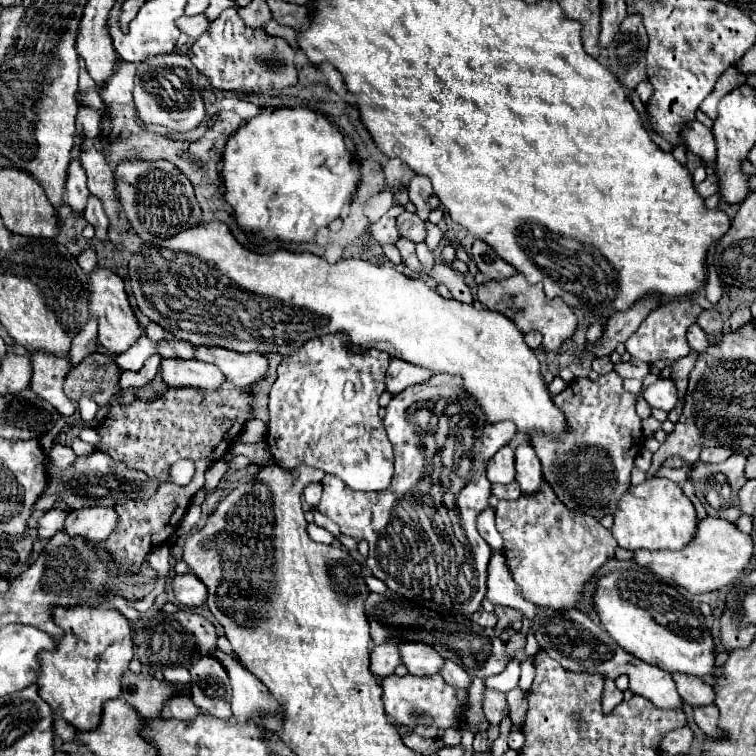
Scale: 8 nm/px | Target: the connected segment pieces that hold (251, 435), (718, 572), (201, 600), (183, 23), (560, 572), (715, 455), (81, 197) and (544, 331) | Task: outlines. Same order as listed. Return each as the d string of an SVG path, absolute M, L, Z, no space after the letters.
M251 420L251 424L245 424L245 432L239 436L239 442L243 444L253 444L261 442L265 438L265 422L261 420Z
M707 516L699 520L697 532L693 540L679 552L663 552L663 550L637 550L635 562L643 568L649 568L655 576L673 580L693 594L713 592L729 586L751 562L753 556L753 540L749 534L739 532L731 522Z
M191 572L187 574L175 574L171 580L173 586L173 594L175 600L183 606L189 608L197 608L205 604L205 596L207 596L207 588L201 586L201 580L197 580Z
M197 14L197 16L181 16L175 24L177 24L177 28L181 32L185 32L193 40L197 40L205 32L205 28L209 28L209 20L203 14Z
M545 482L535 494L523 494L517 500L501 500L495 508L495 524L503 536L507 566L515 582L523 588L523 596L535 606L553 610L577 606L583 584L615 556L617 548L609 530L595 518L565 508Z
M703 448L699 458L703 462L723 462L727 456L731 456L729 448Z
M75 158L69 164L69 174L67 174L67 192L65 192L65 202L73 208L75 216L81 216L85 209L85 200L89 196L87 184L85 184L85 172L81 172L79 160Z
M515 274L507 280L491 280L481 284L477 288L477 298L487 310L507 316L523 334L529 330L541 332L545 350L557 350L567 338L573 336L577 328L577 318L573 310L561 298L547 298L543 292L543 284L529 284L523 274Z

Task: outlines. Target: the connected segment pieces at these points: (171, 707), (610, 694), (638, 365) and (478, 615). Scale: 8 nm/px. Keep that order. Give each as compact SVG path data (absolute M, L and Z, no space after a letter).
M189 692L171 696L163 704L163 710L161 710L161 716L165 716L165 718L181 718L181 720L193 720L193 716L197 716L197 714L199 714L199 708L193 704Z
M605 680L605 688L603 688L603 710L611 712L621 700L623 700L623 692L617 690L617 686L613 684L613 680Z
M629 360L629 362L619 362L613 366L613 370L621 376L621 378L639 378L643 380L649 374L649 364L639 362L639 360Z
M477 610L477 612L471 616L471 620L473 620L475 624L483 626L483 628L495 628L495 624L497 624L497 616L495 616L495 614L487 614L485 610Z

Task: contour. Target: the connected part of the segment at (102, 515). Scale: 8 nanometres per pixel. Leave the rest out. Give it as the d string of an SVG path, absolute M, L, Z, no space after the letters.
M103 506L81 508L81 510L73 510L65 518L63 532L69 534L71 538L81 536L89 540L89 544L99 551L99 543L109 536L109 532L113 532L115 522L117 522L117 514L111 508L103 508Z

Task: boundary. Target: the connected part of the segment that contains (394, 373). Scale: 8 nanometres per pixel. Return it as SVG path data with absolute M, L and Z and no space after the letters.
M391 358L391 364L389 364L387 374L385 374L387 392L389 394L399 394L409 386L415 386L415 384L421 384L421 382L429 380L431 376L433 376L433 372L427 372L425 368L417 368L417 366L405 364L405 360Z

